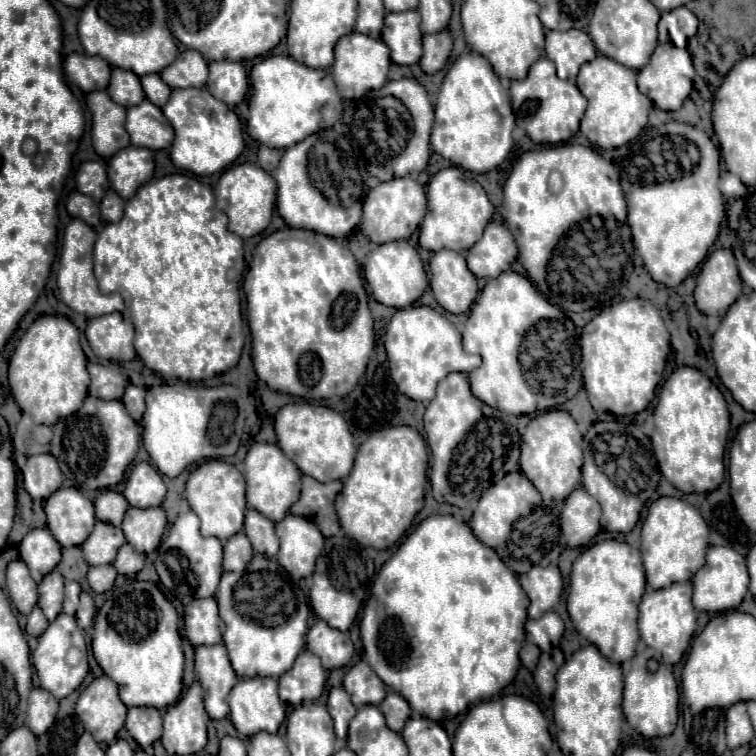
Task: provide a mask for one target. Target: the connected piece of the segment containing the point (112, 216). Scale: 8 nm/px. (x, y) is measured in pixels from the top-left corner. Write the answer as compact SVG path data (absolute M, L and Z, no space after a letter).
M109 189L103 197L103 201L99 203L99 207L101 207L101 217L105 221L119 221L119 217L123 217L125 199L121 199L113 189Z

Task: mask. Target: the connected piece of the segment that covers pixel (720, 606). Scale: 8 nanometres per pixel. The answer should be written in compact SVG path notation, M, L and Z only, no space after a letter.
M709 547L707 563L693 577L693 605L699 611L721 613L729 609L737 609L749 589L749 573L745 565L745 557L731 547Z

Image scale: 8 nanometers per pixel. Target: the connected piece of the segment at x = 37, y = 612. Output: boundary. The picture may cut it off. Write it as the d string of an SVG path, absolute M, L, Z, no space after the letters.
M35 607L35 609L29 613L29 617L27 617L25 631L27 631L27 635L31 635L31 637L39 637L39 635L47 629L47 625L49 625L49 621L43 617L43 611L41 611L39 607Z

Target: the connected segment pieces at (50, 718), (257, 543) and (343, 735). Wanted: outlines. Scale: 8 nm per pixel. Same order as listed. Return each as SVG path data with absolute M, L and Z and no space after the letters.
M33 689L29 695L29 709L27 709L27 727L39 737L43 735L55 721L59 701L47 693L45 689Z
M249 509L245 513L245 529L243 529L255 549L265 557L275 557L279 551L279 539L275 535L275 525L263 517L259 511Z
M335 687L335 689L329 691L327 709L329 709L331 717L333 717L337 739L347 739L349 721L355 717L357 709L355 709L355 705L351 705L351 699L347 697L347 693L345 693L343 687Z

